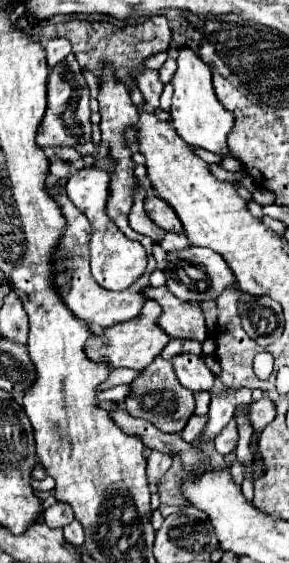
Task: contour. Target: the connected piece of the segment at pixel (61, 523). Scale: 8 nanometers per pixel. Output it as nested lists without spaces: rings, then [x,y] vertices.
[[[55,503],[51,507],[45,509],[43,513],[43,521],[47,527],[51,529],[57,529],[57,527],[65,527],[67,523],[71,523],[75,517],[73,517],[73,509],[67,505],[67,503]]]

